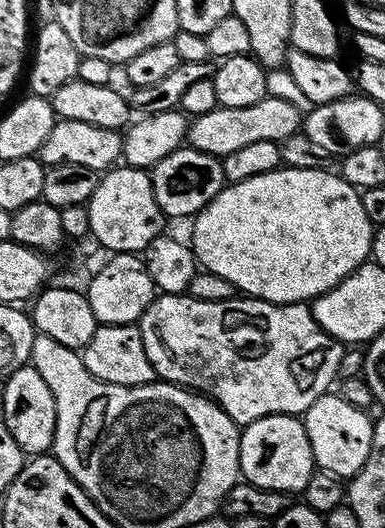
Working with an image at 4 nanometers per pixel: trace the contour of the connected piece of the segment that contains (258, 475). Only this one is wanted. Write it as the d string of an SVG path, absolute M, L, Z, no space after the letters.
M277 413L245 426L240 433L238 468L241 476L256 487L301 494L316 468L305 424L297 416Z

